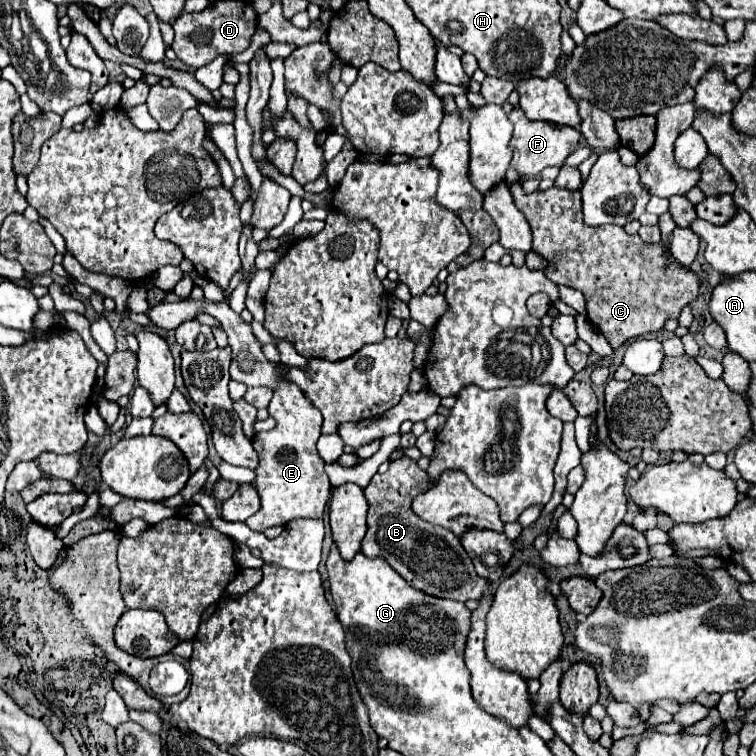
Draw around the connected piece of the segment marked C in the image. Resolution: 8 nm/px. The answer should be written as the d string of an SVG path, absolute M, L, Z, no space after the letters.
M523 180L507 182L515 206L525 214L533 232L533 252L541 254L549 266L545 270L547 278L555 284L563 284L581 290L587 300L587 318L595 324L613 348L619 348L629 338L637 338L663 328L667 318L677 320L683 306L697 298L699 278L673 260L669 250L661 244L647 244L639 236L627 234L621 226L587 226L581 214L581 194L565 188L537 190L525 194L521 188Z

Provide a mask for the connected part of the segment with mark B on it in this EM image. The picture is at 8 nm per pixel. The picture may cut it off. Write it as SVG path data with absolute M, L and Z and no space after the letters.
M399 458L389 462L385 474L375 474L365 488L367 510L367 534L361 550L367 558L383 558L391 568L407 580L413 588L435 598L447 598L457 602L479 600L489 582L475 574L473 562L463 550L459 538L435 524L429 524L411 512L411 500L421 492L427 474L411 458Z

